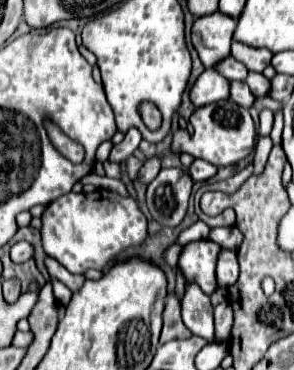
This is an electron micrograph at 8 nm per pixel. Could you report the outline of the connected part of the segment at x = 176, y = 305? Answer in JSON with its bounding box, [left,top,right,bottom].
[159,291,187,343]

